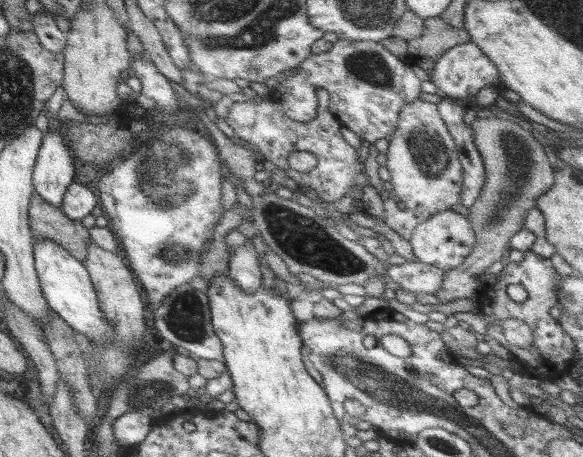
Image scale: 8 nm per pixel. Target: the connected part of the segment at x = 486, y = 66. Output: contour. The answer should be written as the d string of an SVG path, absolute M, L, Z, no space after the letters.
M473 42L454 45L448 49L433 66L431 81L436 85L439 94L451 99L466 99L476 95L480 89L493 87L501 88L498 71L493 62Z

